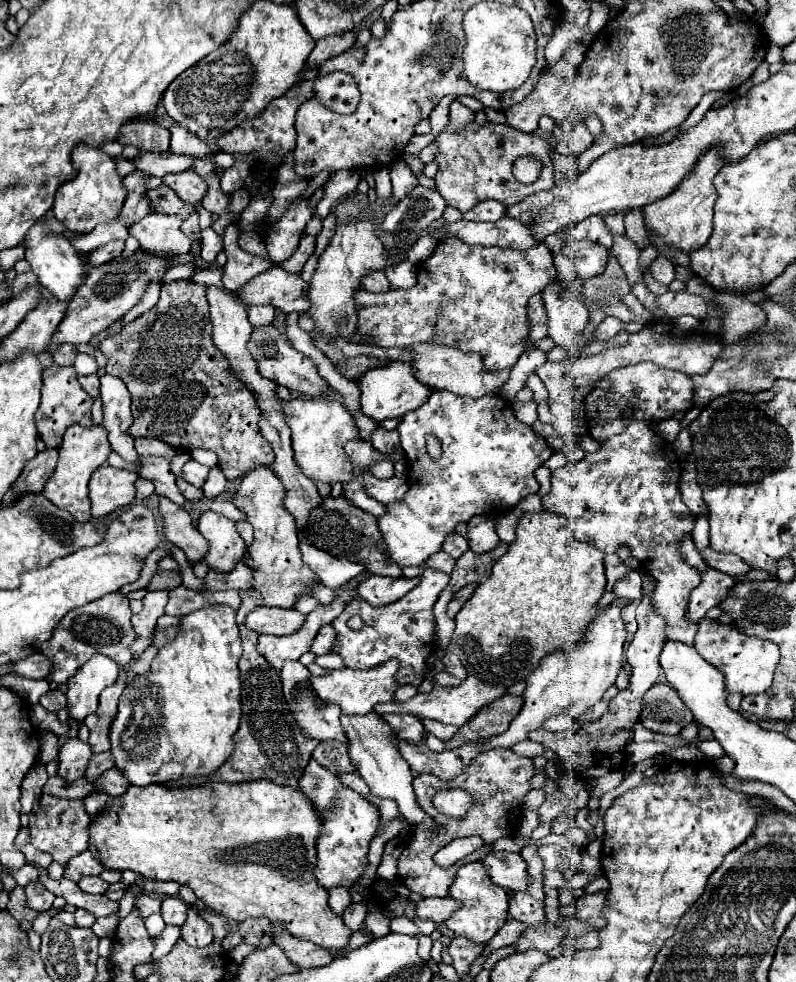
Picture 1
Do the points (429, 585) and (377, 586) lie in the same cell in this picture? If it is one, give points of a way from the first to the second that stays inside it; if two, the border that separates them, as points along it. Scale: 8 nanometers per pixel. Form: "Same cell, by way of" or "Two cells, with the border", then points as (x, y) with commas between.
Two cells, with the border (357, 596), (365, 599), (370, 605), (380, 608), (405, 597), (420, 584), (420, 577)

